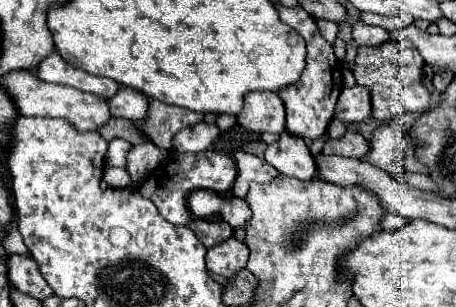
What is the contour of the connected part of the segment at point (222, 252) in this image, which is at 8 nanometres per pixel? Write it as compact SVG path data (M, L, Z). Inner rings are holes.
M234 236L212 246L206 254L206 268L218 276L234 278L246 266L248 248L244 242L238 242Z

